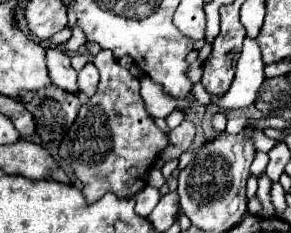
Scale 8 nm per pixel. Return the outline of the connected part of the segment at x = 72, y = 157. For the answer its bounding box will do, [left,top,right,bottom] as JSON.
[59,51,169,201]

